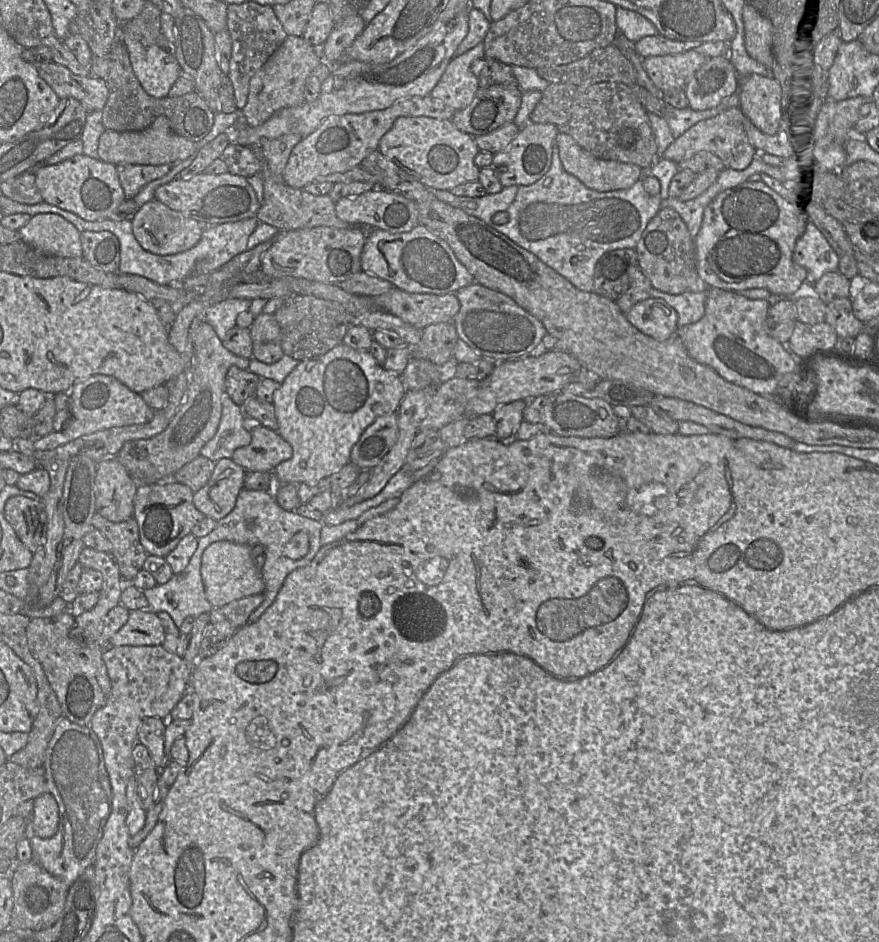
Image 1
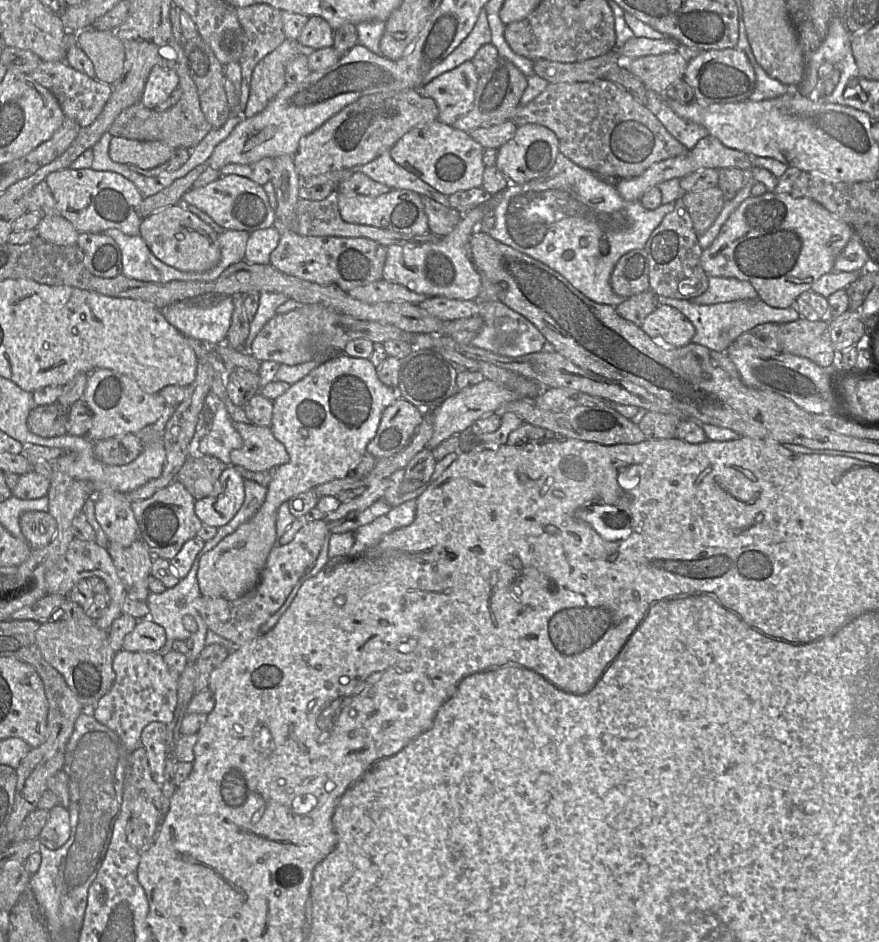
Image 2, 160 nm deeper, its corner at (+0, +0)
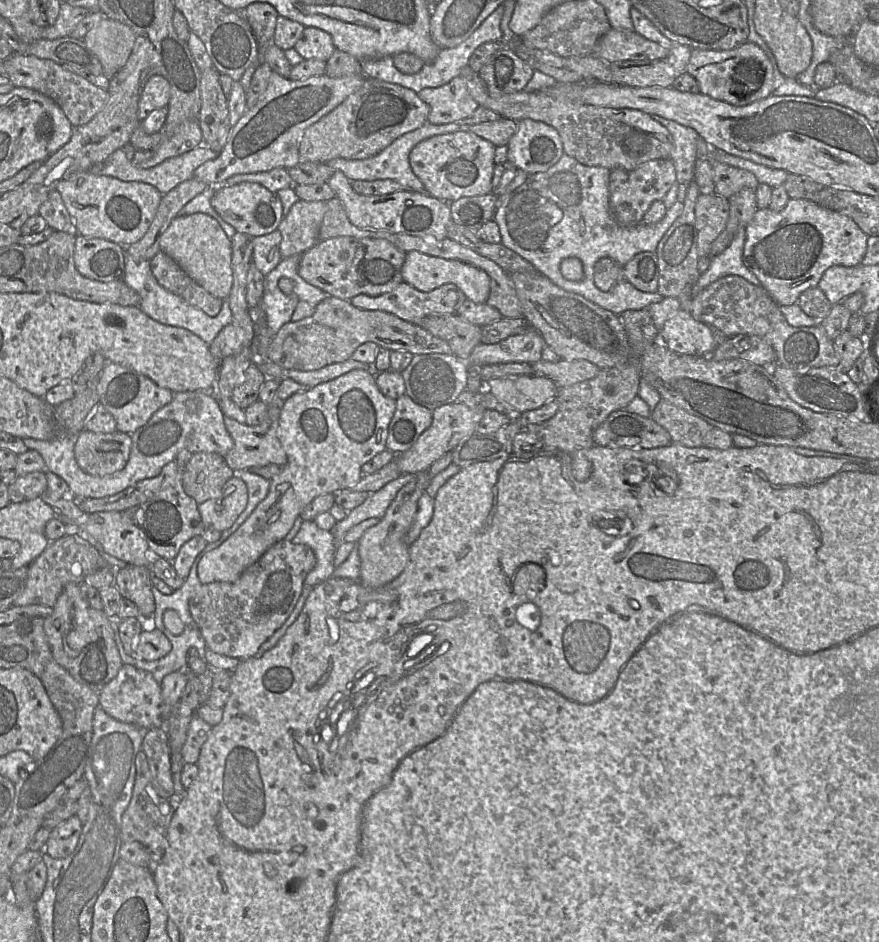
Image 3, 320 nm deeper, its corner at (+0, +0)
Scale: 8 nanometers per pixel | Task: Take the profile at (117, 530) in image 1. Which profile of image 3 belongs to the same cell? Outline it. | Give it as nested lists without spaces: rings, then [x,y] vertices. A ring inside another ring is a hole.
[[[126,565],[115,571],[114,585],[122,597],[132,601],[142,619],[147,619],[155,611],[152,593],[151,567]]]

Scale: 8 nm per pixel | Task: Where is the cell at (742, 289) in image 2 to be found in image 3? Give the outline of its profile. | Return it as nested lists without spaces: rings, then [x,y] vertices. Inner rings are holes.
[[[742,227],[738,230],[730,245],[722,253],[711,258],[708,269],[701,273],[698,281],[692,287],[685,288],[684,291],[688,291],[688,296],[696,296],[709,284],[728,275],[740,276],[751,284],[760,286],[761,283],[758,278],[743,262],[745,239],[745,227]]]

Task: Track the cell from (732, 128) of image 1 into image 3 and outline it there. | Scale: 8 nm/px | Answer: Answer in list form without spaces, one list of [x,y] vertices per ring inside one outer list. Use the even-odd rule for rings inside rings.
[[[669,158],[644,162],[633,170],[611,170],[609,204],[614,220],[623,227],[631,227],[641,223],[651,204],[656,200],[663,200],[675,182],[676,169]]]

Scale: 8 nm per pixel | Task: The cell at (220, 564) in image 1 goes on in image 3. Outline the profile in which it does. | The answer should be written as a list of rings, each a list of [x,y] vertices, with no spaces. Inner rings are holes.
[[[354,369],[346,374],[343,374],[333,380],[318,384],[311,388],[306,388],[303,391],[297,392],[283,402],[278,426],[278,438],[286,452],[287,463],[283,466],[282,471],[270,480],[270,487],[267,496],[258,503],[248,518],[232,533],[224,542],[214,550],[206,553],[199,561],[197,567],[197,575],[201,584],[209,584],[212,582],[234,582],[243,571],[250,565],[254,564],[272,545],[285,539],[286,535],[292,529],[296,519],[300,516],[303,508],[308,505],[315,497],[334,493],[338,490],[352,489],[361,479],[361,467],[370,461],[375,455],[386,449],[386,440],[388,436],[389,423],[395,412],[396,402],[381,393],[375,382],[375,375],[364,369]]]

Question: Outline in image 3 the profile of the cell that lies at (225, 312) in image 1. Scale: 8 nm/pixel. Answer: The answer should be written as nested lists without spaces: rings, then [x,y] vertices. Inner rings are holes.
[[[124,250],[124,282],[136,291],[140,298],[139,308],[150,318],[158,321],[159,323],[185,328],[198,337],[200,337],[205,343],[211,344],[217,337],[220,331],[232,323],[232,311],[229,305],[228,299],[223,299],[221,311],[215,317],[207,315],[203,310],[188,304],[179,296],[169,292],[162,287],[154,277],[150,261],[148,260],[136,260]]]

